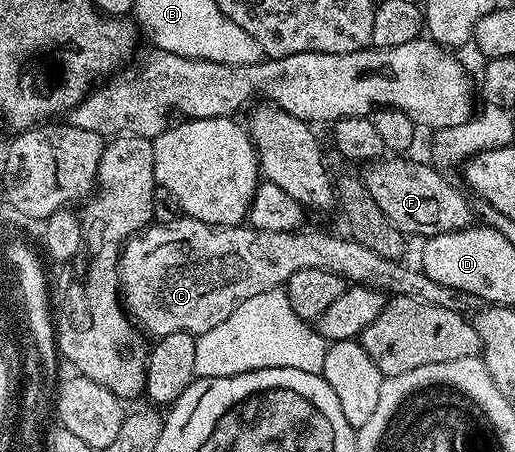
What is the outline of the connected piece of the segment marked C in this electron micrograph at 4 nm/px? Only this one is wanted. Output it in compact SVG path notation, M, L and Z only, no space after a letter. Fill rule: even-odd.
M186 217L172 223L155 223L132 235L121 248L122 302L130 318L148 336L184 331L198 337L209 333L213 325L221 325L249 297L282 288L297 269L325 269L348 284L374 287L391 297L413 297L425 301L425 305L441 305L441 309L460 313L480 310L480 299L461 289L449 289L449 285L437 285L418 266L406 267L406 262L381 257L350 237L342 239L339 235L307 230L269 233L250 225L222 227Z

